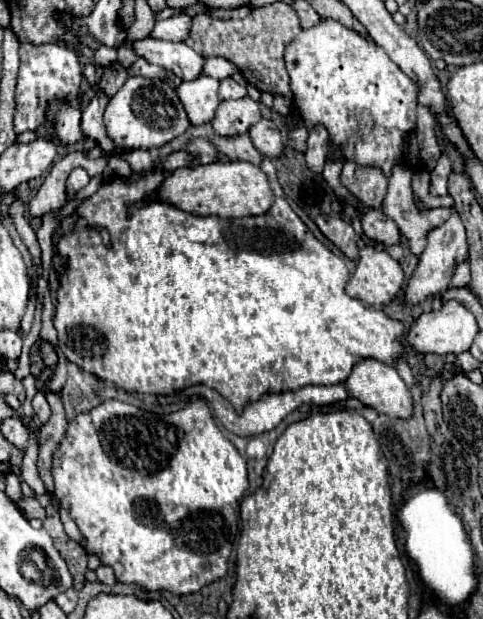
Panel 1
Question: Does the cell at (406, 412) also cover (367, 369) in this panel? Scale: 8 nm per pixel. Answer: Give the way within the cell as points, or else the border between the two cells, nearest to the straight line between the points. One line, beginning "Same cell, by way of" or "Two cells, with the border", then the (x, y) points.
Same cell, by way of (403, 411), (384, 386)

